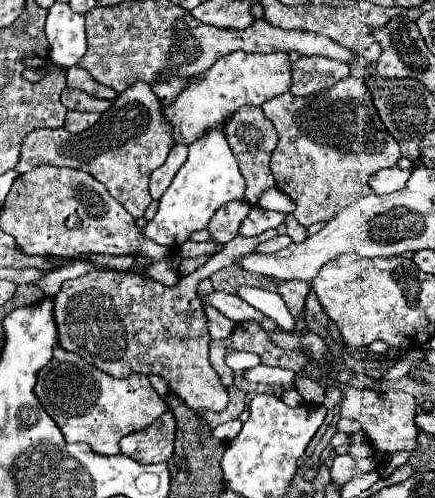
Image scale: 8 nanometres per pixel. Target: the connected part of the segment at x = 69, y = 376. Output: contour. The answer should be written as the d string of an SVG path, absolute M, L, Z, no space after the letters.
M61 346L55 348L53 360L41 368L35 396L61 428L65 442L85 442L101 456L121 454L119 440L123 436L151 426L155 418L169 410L167 402L155 392L145 374L113 378Z

